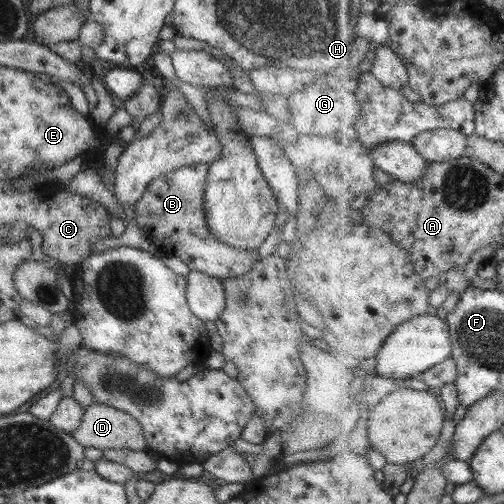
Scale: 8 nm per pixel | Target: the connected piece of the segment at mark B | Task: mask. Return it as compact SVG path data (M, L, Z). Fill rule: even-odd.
M191 163L166 174L157 176L147 184L137 202L133 203L133 218L136 226L149 239L158 240L160 256L175 256L190 270L223 279L245 274L260 259L257 250L235 249L217 241L205 223L203 213L203 189L206 186L207 163Z

